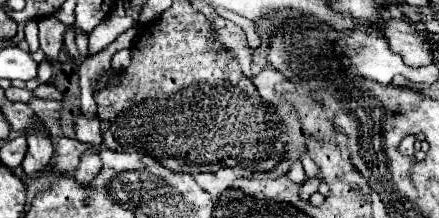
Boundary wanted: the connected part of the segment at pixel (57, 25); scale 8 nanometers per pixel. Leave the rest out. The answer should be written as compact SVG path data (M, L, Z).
M46 16L38 20L38 28L40 28L40 48L46 52L48 58L56 60L62 48L66 26L54 16Z

